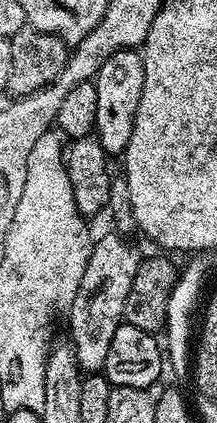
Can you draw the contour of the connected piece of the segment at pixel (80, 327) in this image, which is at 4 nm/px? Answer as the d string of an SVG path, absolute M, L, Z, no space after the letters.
M110 231L107 237L93 242L90 258L84 267L84 279L76 291L68 310L70 316L69 344L74 350L74 360L79 370L94 375L104 370L104 359L108 359L108 347L112 344L112 335L116 327L123 324L128 303L128 291L132 291L132 279L140 264L140 256L129 245L125 236Z

